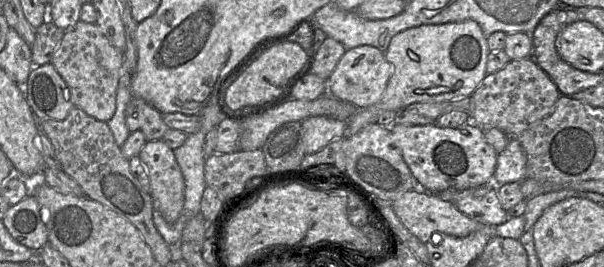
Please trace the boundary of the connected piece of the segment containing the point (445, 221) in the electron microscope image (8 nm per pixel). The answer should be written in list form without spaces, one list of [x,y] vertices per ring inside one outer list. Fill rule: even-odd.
[[[420,187],[403,193],[393,201],[393,209],[403,225],[424,244],[431,241],[435,232],[455,237],[466,237],[469,234],[482,231],[494,235],[494,227],[482,224],[460,212],[448,199],[442,199],[438,194],[429,193]]]

